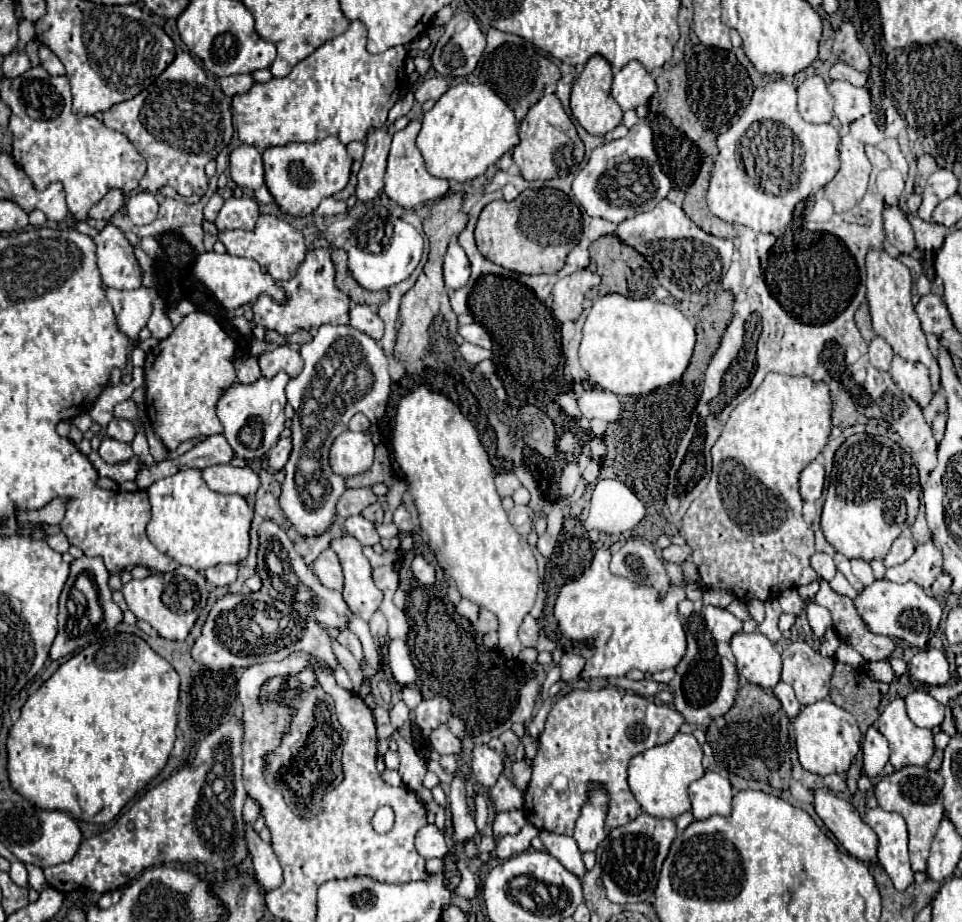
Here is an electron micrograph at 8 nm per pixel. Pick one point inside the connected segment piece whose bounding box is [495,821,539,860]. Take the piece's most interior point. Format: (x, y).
(507, 846)

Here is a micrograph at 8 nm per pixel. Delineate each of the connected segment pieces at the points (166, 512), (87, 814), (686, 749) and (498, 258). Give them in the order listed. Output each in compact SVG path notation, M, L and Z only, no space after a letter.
M185 469L159 479L147 489L147 495L153 511L147 535L161 553L169 555L179 565L205 571L211 565L239 563L247 557L253 511L241 495L211 491L201 479L199 469Z
M117 633L109 639L105 639L101 645L93 643L87 649L83 649L79 655L71 657L67 663L63 663L51 679L47 679L23 705L21 717L13 723L9 737L7 737L7 773L11 781L11 789L23 795L27 801L31 801L39 809L47 811L65 811L77 821L89 821L89 823L109 823L113 821L121 809L127 805L129 799L137 795L165 765L167 757L173 749L175 741L175 727L177 727L177 703L179 703L179 675L177 671L159 657L141 637L131 633Z
M677 733L677 737L673 737L667 745L653 747L631 759L629 777L627 777L631 793L635 795L637 803L647 815L661 819L677 819L679 815L691 809L687 789L693 781L705 775L701 761L703 761L703 749L697 743L697 739L693 735Z
M570 173L561 179L543 181L537 189L523 191L511 203L491 201L485 205L475 227L475 243L481 255L491 263L521 275L551 275L563 265L560 271L567 267L567 275L587 268L591 242L581 238L581 211L571 193L573 179L574 175Z

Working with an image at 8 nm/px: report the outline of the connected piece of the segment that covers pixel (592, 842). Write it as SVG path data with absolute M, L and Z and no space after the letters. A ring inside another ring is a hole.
M597 789L591 793L589 801L581 809L581 817L577 819L573 839L581 853L595 851L597 845L607 837L605 831L605 813L607 813L607 793Z

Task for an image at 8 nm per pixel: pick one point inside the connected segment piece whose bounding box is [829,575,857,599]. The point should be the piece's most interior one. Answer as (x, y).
(839, 584)

